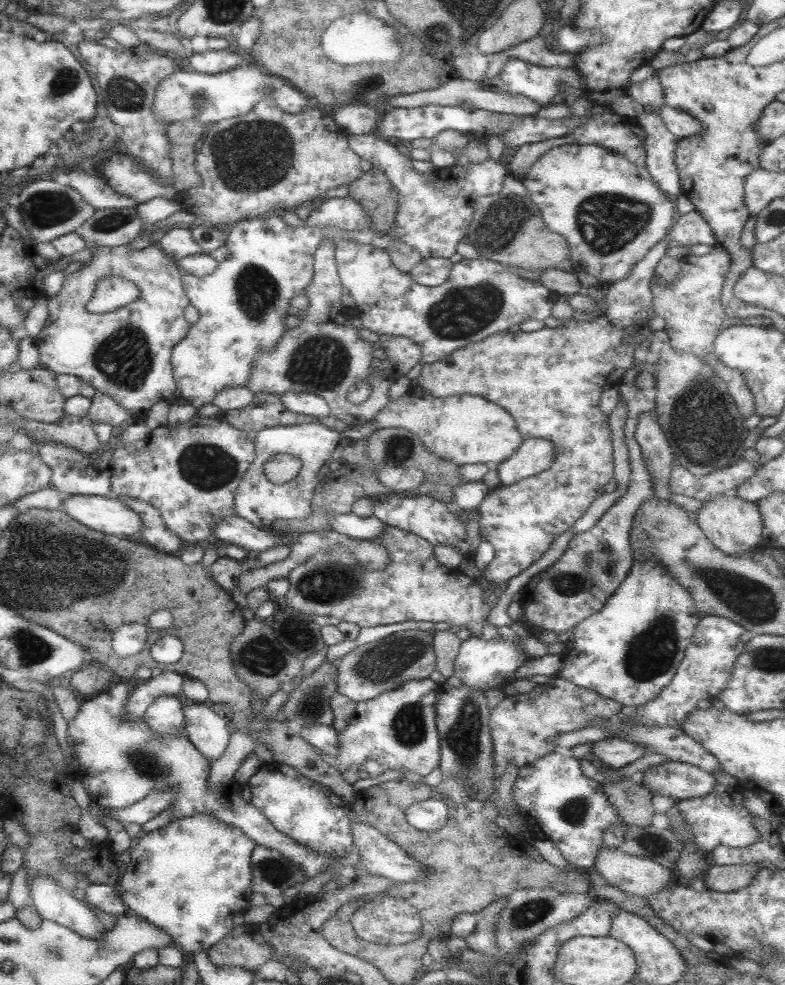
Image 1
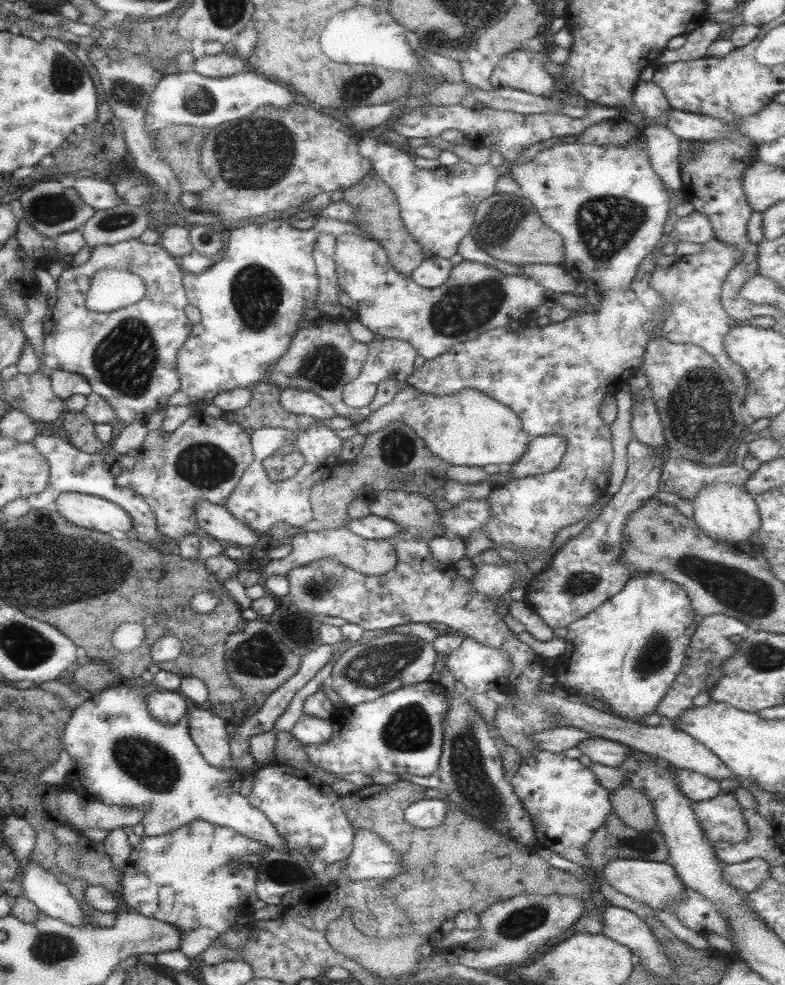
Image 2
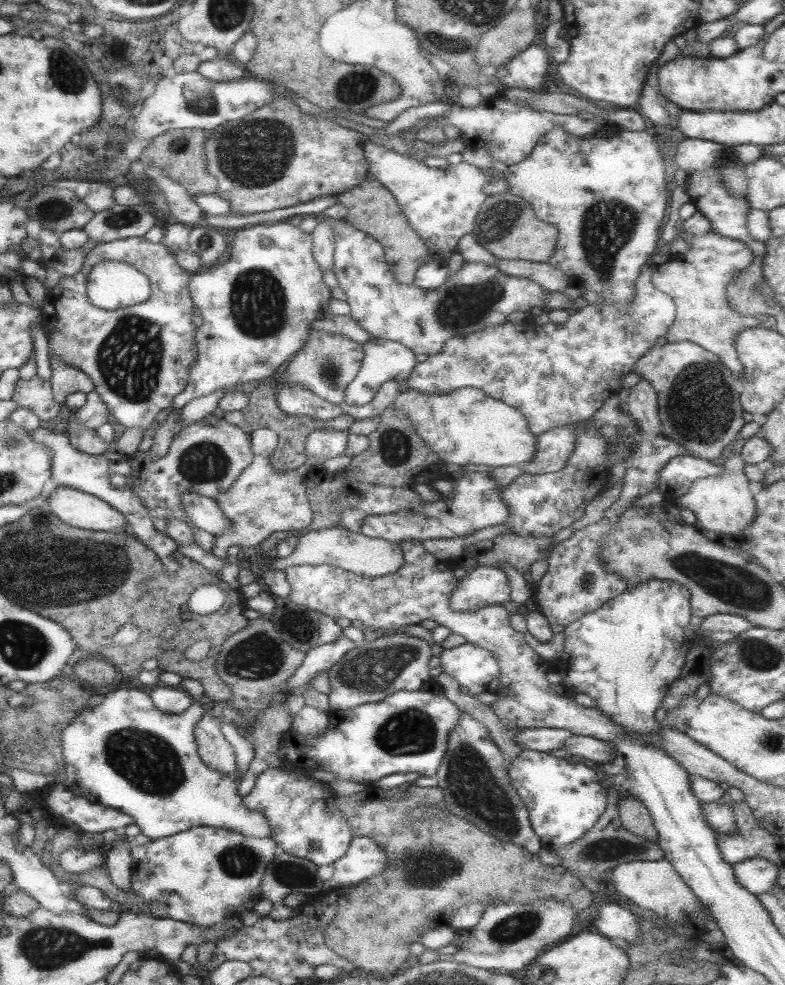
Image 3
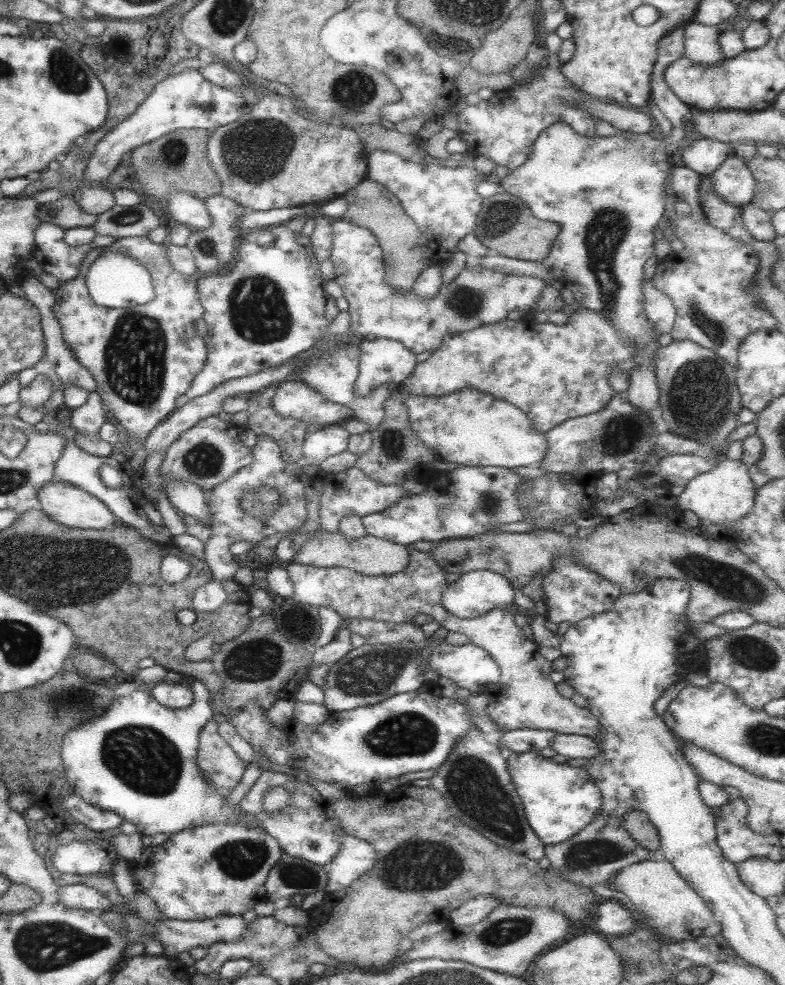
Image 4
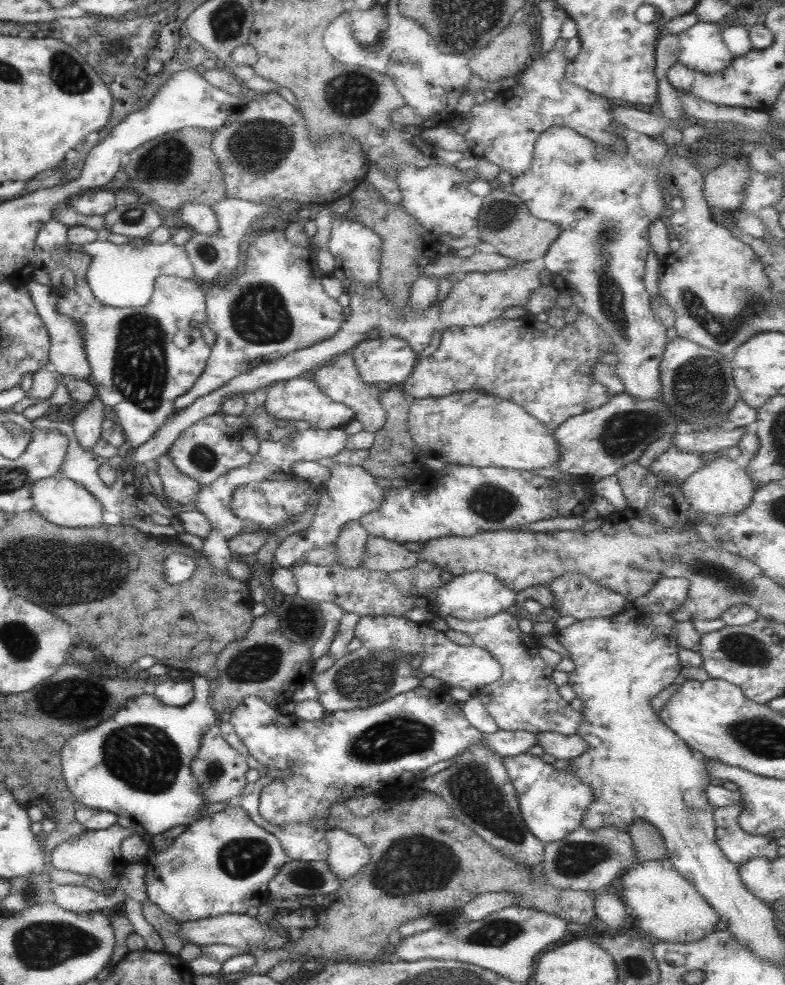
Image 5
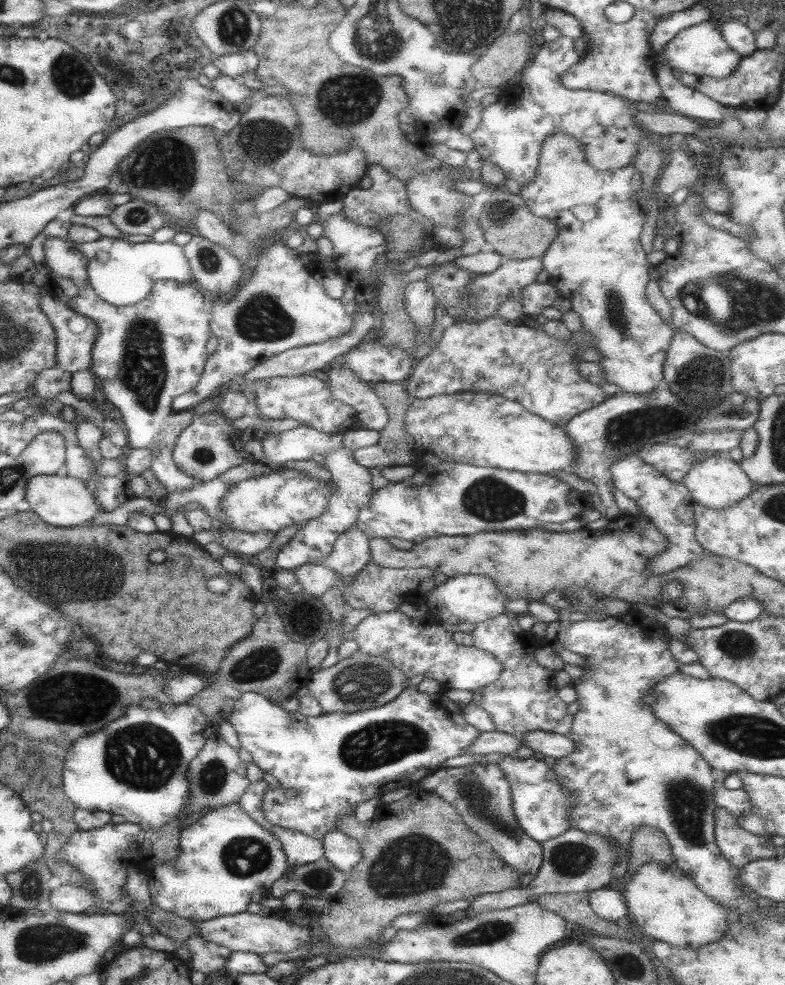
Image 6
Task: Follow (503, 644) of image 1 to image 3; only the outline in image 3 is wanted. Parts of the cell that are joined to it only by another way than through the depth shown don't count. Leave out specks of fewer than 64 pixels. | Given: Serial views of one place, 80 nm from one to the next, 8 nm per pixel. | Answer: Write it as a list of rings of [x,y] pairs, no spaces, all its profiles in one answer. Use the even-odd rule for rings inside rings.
[[[468,643],[441,650],[433,663],[471,695],[489,691],[498,679],[499,667],[493,654]]]

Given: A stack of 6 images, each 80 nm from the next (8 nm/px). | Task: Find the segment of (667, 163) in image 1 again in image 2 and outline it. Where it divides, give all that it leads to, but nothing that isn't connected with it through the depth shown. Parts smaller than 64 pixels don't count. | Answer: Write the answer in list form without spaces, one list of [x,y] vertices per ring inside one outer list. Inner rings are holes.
[[[648,122],[641,134],[645,138],[645,152],[649,166],[660,176],[663,188],[672,193],[680,188],[679,148],[677,139],[662,122]]]

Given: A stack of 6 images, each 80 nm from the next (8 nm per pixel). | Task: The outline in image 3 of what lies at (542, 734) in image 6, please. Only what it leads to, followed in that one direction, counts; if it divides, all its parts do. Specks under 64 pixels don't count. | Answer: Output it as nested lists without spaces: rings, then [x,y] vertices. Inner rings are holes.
[[[569,735],[563,740],[561,749],[569,753],[569,756],[592,760],[593,763],[608,761],[614,754],[607,742],[583,735]]]

